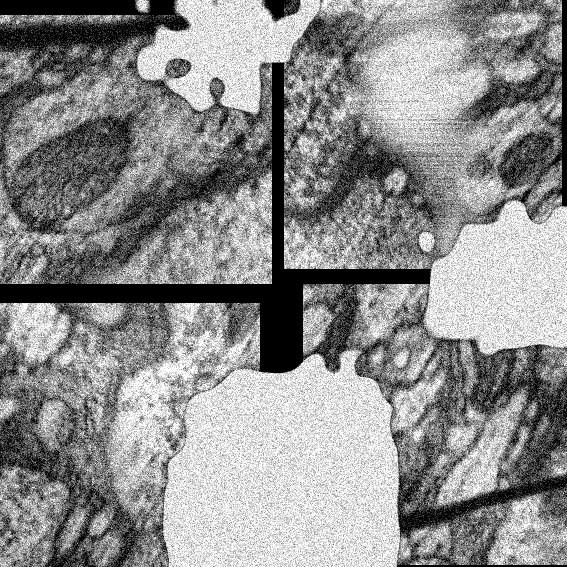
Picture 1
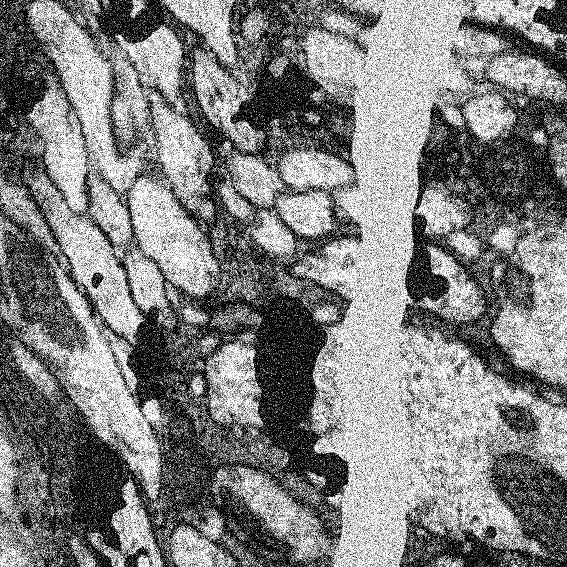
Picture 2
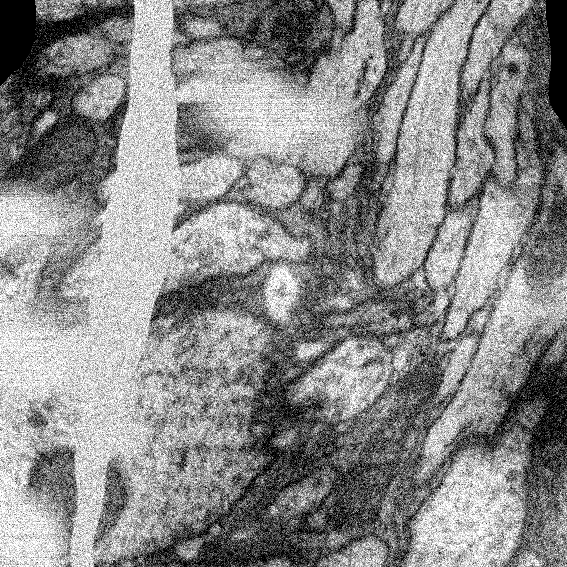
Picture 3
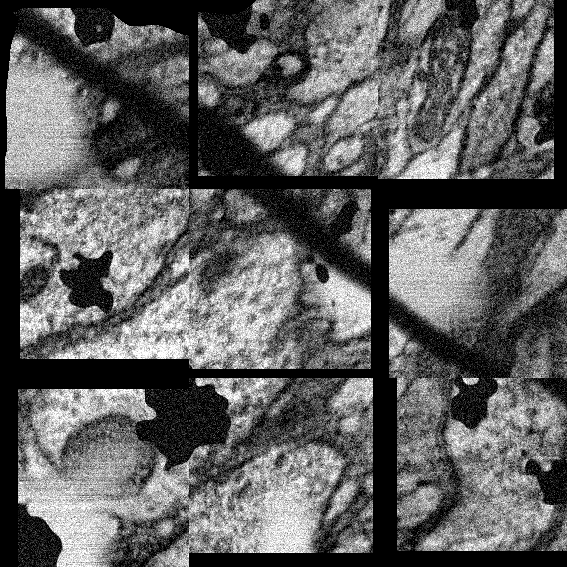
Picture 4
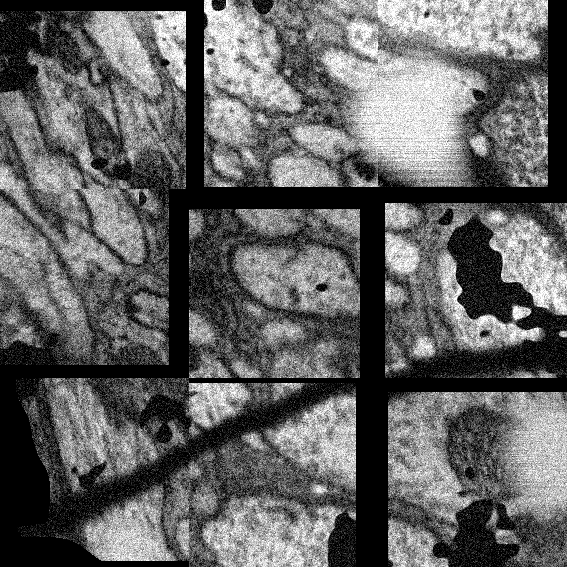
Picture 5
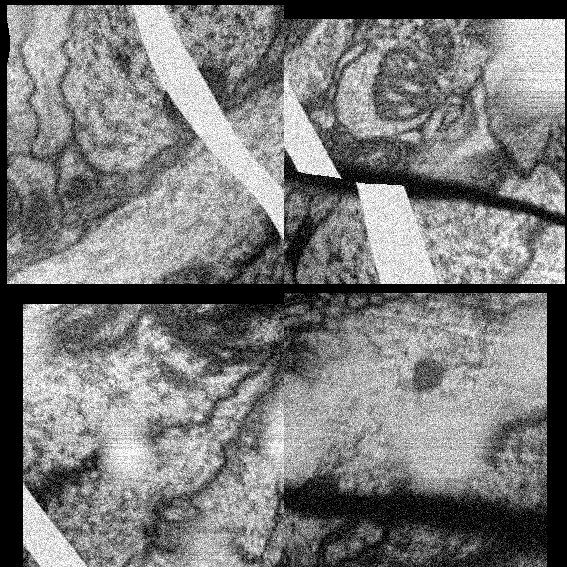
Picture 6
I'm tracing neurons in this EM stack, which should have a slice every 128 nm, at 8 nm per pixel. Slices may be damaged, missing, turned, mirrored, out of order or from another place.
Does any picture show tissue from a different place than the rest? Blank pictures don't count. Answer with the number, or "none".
6

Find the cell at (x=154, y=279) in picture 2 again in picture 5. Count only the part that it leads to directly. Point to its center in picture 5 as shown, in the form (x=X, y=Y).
(x=114, y=221)

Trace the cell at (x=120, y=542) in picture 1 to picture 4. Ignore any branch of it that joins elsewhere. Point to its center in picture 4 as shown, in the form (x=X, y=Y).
(x=413, y=509)

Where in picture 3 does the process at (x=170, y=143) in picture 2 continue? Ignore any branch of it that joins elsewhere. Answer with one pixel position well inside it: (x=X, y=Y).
(x=386, y=125)

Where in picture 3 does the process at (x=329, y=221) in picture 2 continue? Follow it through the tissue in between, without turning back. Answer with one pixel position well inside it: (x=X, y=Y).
(x=274, y=186)

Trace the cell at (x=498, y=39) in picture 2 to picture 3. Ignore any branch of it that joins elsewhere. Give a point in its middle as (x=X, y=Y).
(x=119, y=28)

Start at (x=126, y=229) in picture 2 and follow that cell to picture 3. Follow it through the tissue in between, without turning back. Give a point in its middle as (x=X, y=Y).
(x=474, y=152)

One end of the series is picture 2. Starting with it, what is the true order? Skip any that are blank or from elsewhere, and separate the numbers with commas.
2, 3, 5, 4, 1

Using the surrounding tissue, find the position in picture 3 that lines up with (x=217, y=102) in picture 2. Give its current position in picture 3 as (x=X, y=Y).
(x=350, y=96)

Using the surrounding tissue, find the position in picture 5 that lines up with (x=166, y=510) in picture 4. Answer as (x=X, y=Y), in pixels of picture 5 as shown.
(x=434, y=502)

